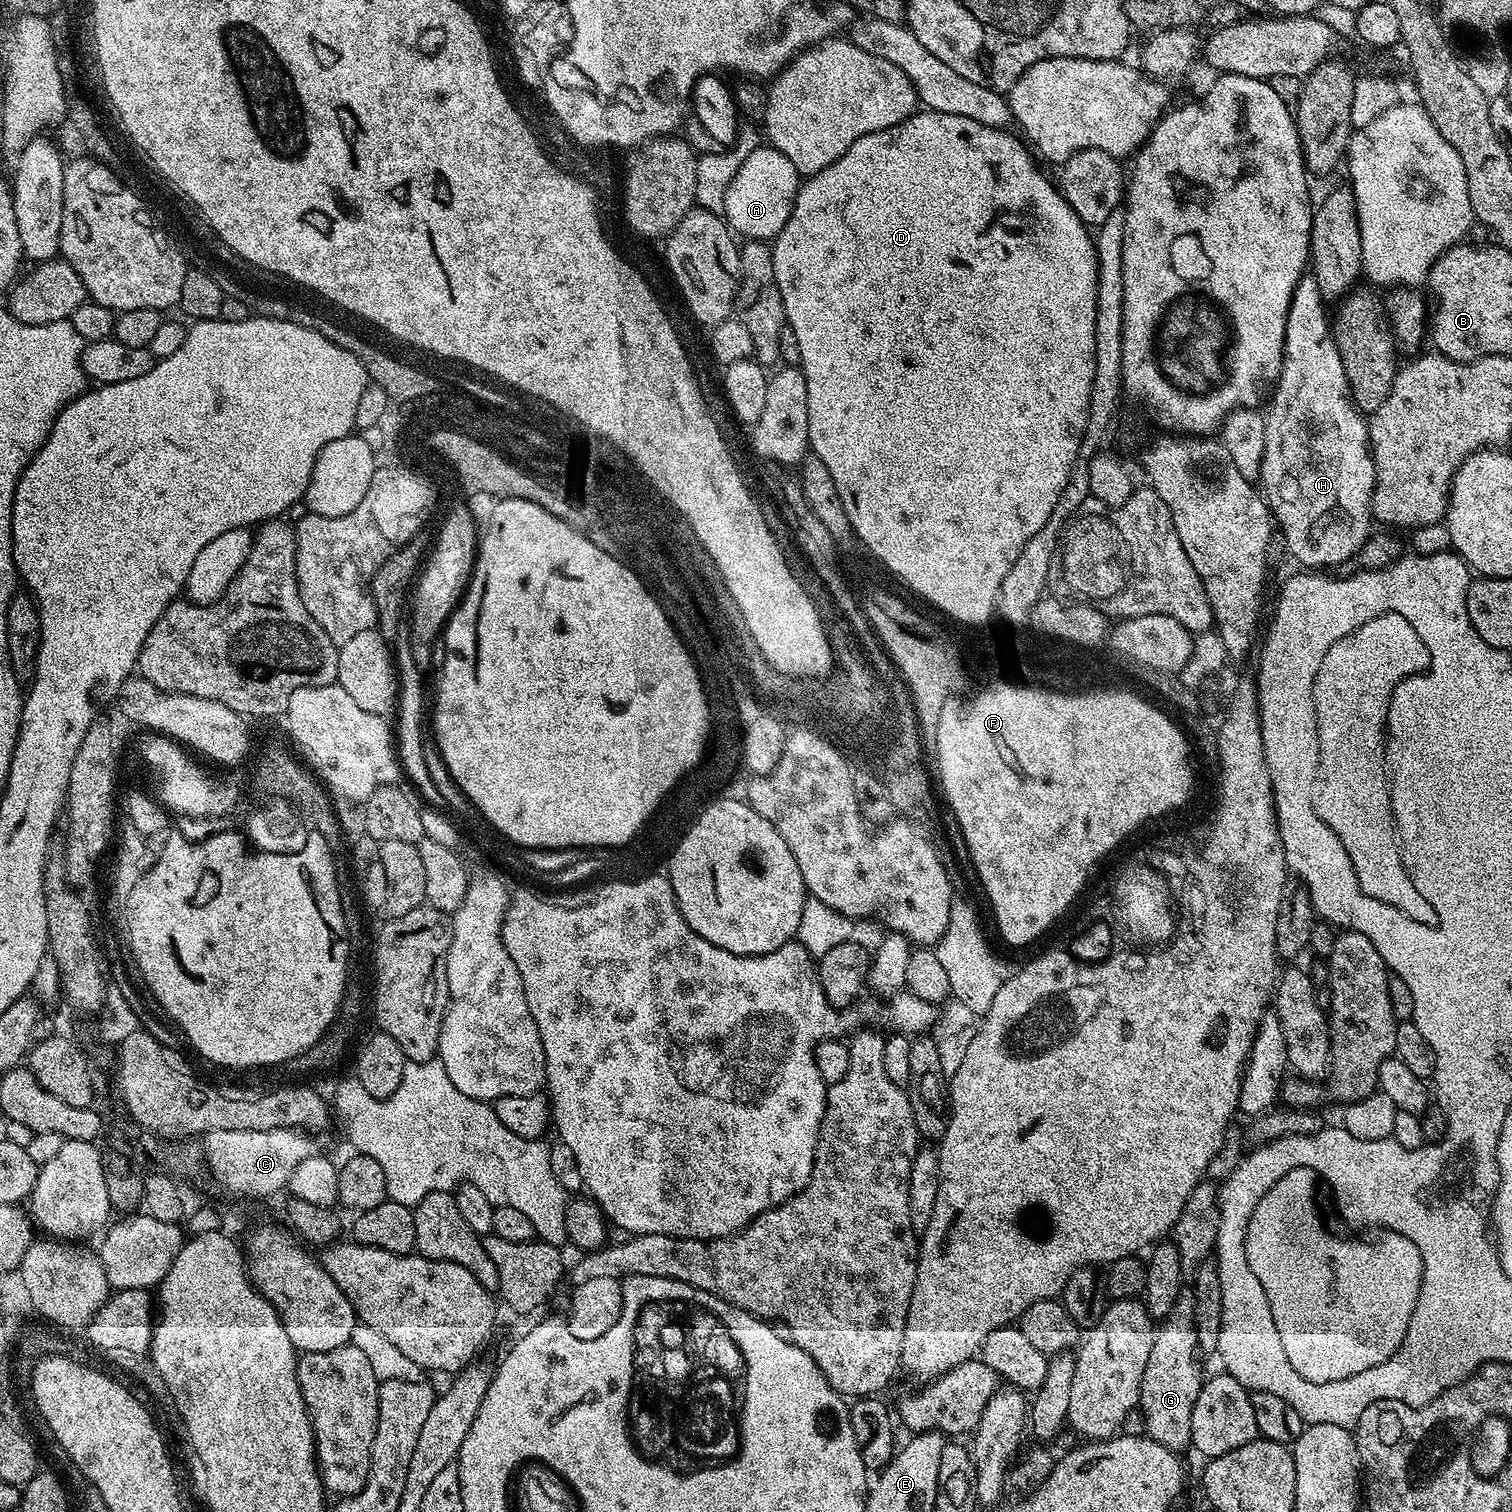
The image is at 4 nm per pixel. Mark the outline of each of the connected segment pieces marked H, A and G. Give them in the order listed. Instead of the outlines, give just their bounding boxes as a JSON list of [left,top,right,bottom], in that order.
[[1258,274,1376,570],[722,146,801,241],[1138,1294,1206,1454]]

